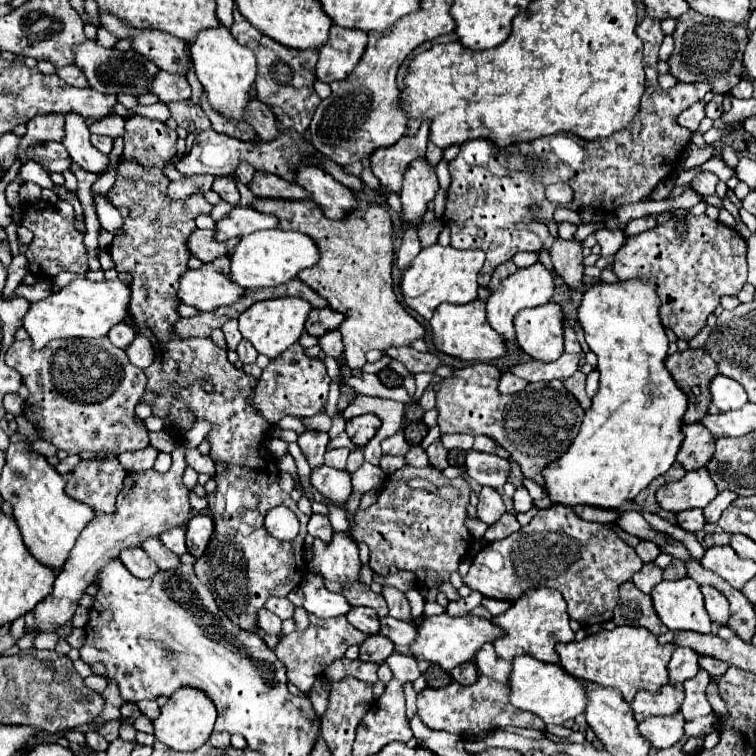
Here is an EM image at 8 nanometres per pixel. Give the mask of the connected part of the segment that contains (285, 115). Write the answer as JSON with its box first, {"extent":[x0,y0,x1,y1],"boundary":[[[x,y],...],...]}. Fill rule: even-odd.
{"extent":[231,11,321,133],"boundary":[[[239,11],[233,13],[233,25],[231,25],[233,37],[247,49],[251,49],[257,57],[257,99],[265,105],[269,105],[275,113],[275,117],[285,125],[299,133],[307,131],[309,121],[321,103],[319,95],[313,89],[315,83],[315,63],[317,63],[317,49],[291,49],[285,47],[271,37],[259,33],[245,17],[241,17]]]}

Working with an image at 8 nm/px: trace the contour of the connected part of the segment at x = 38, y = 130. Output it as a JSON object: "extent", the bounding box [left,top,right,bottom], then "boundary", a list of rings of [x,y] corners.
{"extent":[15,117,65,159],"boundary":[[[35,117],[33,121],[27,123],[27,133],[23,137],[23,141],[19,143],[19,151],[15,155],[15,159],[23,159],[23,151],[31,145],[37,143],[47,143],[47,141],[61,141],[63,139],[63,127],[65,127],[65,119],[63,117]]]}

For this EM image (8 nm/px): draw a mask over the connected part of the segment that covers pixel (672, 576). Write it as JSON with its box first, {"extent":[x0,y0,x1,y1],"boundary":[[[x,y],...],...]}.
{"extent":[663,561,685,581],"boundary":[[[671,561],[663,569],[663,579],[675,581],[675,579],[683,579],[683,577],[685,577],[685,565],[681,565],[681,561]]]}

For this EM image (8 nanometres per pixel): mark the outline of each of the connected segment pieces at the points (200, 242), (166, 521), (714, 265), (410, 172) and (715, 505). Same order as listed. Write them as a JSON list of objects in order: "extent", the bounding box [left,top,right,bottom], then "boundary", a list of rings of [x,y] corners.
[{"extent":[187,229,233,263],"boundary":[[[195,229],[187,239],[187,249],[193,257],[197,257],[203,263],[213,261],[213,257],[221,257],[221,255],[227,255],[233,251],[231,243],[213,241],[211,229]]]},{"extent":[35,445,191,633],"boundary":[[[184,445],[174,450],[174,461],[167,473],[157,473],[155,469],[129,473],[125,481],[127,487],[117,497],[117,511],[111,515],[95,513],[95,519],[79,535],[67,565],[57,575],[51,595],[45,597],[45,601],[41,601],[41,605],[35,609],[37,631],[51,633],[71,621],[77,601],[83,597],[85,589],[93,583],[93,577],[97,577],[99,569],[105,565],[105,561],[109,561],[109,557],[117,557],[117,553],[125,547],[139,547],[145,537],[157,537],[165,529],[181,527],[191,519],[189,489],[183,485],[183,474],[187,468],[186,450]]]},{"extent":[613,215,747,341],"boundary":[[[707,215],[699,217],[671,217],[665,225],[657,225],[655,229],[643,231],[639,235],[627,237],[625,245],[615,253],[613,271],[619,279],[639,279],[651,285],[661,299],[661,323],[671,329],[679,339],[691,341],[707,323],[707,317],[719,305],[721,295],[735,295],[743,289],[747,281],[747,243],[745,239],[731,227],[725,227],[717,221],[711,221]]]},{"extent":[399,159,439,229],"boundary":[[[425,159],[415,161],[407,169],[405,179],[403,179],[403,187],[399,191],[401,205],[403,205],[401,221],[419,229],[423,215],[427,211],[427,203],[433,201],[437,189],[439,189],[439,183],[437,183],[435,169]]]},{"extent":[703,491,737,523],"boundary":[[[723,491],[723,493],[719,493],[719,495],[703,509],[705,521],[707,521],[707,523],[717,523],[719,517],[721,517],[721,513],[723,513],[723,509],[725,509],[727,505],[731,505],[731,501],[733,501],[735,497],[737,497],[737,495],[735,495],[733,491]]]}]

